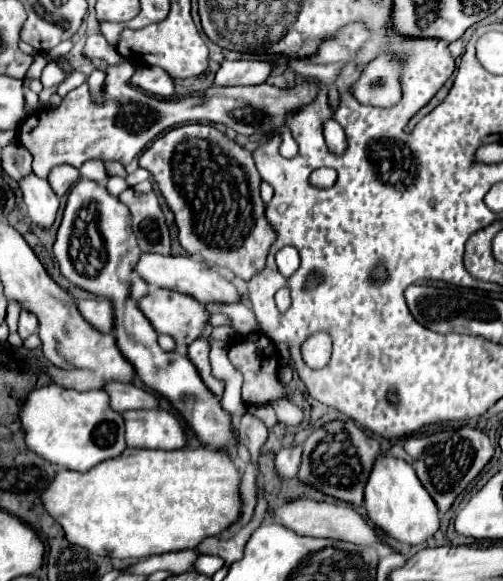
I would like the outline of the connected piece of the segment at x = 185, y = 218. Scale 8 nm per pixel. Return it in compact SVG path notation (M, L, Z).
M189 123L171 129L159 137L141 157L139 167L153 175L163 199L175 215L175 225L179 229L179 243L191 255L201 255L207 263L229 269L235 277L249 281L255 273L265 269L265 257L275 241L275 233L265 219L265 205L259 197L261 177L255 169L253 157L247 149L239 147L225 133L217 131L213 125Z

